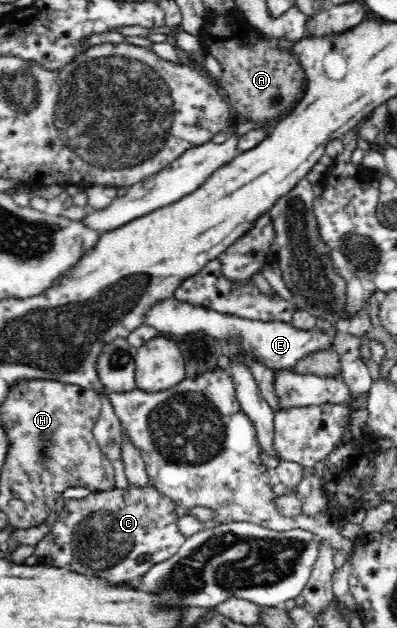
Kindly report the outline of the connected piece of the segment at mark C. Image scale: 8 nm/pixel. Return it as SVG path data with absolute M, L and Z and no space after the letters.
M134 486L128 488L91 492L81 499L67 498L64 506L58 513L51 531L36 545L34 555L38 563L59 567L75 567L75 570L83 569L85 575L107 579L111 583L123 583L123 581L135 581L147 573L153 565L167 561L178 552L187 536L183 536L178 529L178 516L175 514L177 507L173 500L163 496L155 486Z

